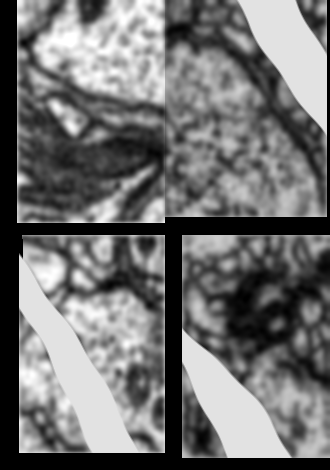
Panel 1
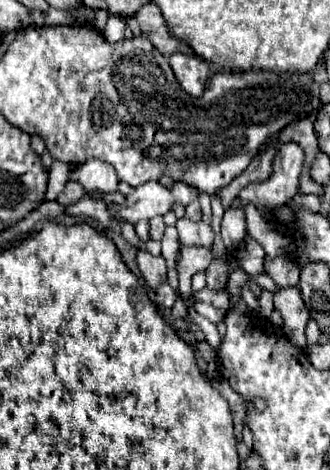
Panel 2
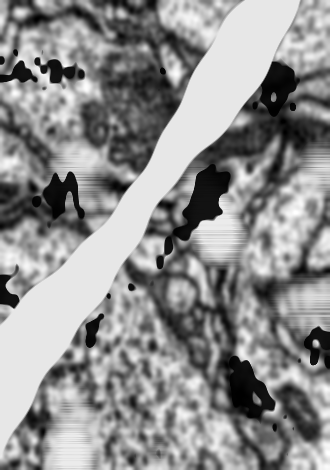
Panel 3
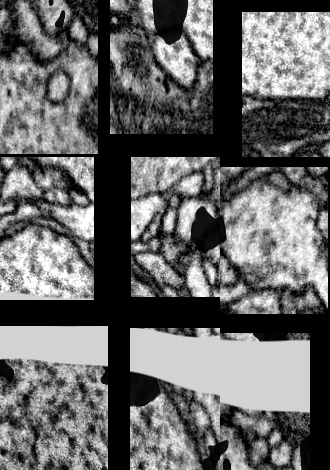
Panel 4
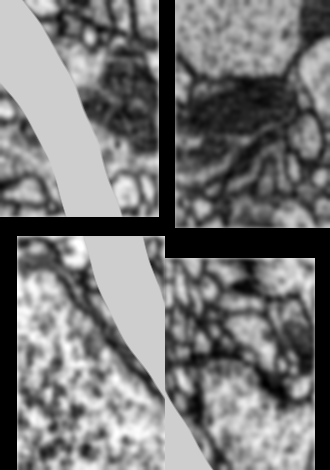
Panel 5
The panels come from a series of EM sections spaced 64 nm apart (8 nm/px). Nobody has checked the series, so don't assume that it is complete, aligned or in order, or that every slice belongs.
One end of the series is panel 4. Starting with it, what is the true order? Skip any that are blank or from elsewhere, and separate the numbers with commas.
4, 5, 2, 1, 3

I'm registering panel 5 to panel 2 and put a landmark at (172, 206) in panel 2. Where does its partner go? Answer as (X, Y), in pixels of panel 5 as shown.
(150, 201)

